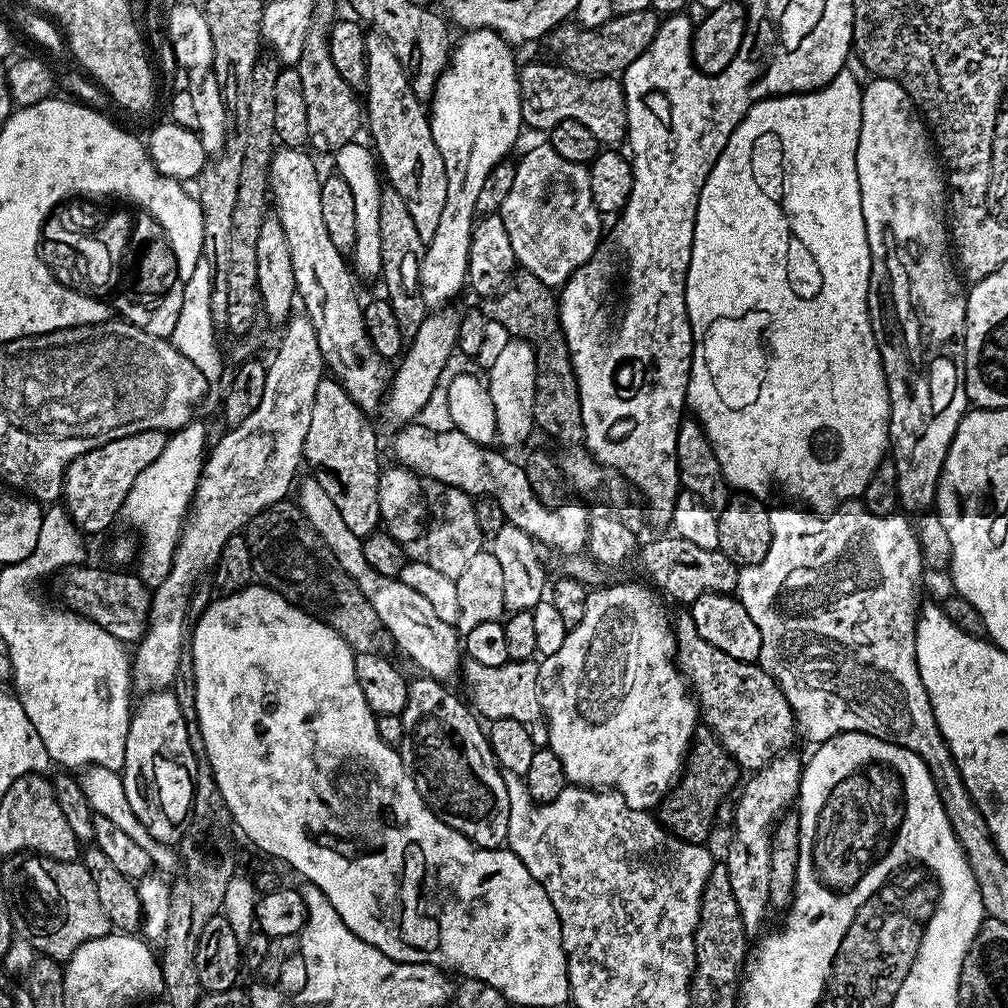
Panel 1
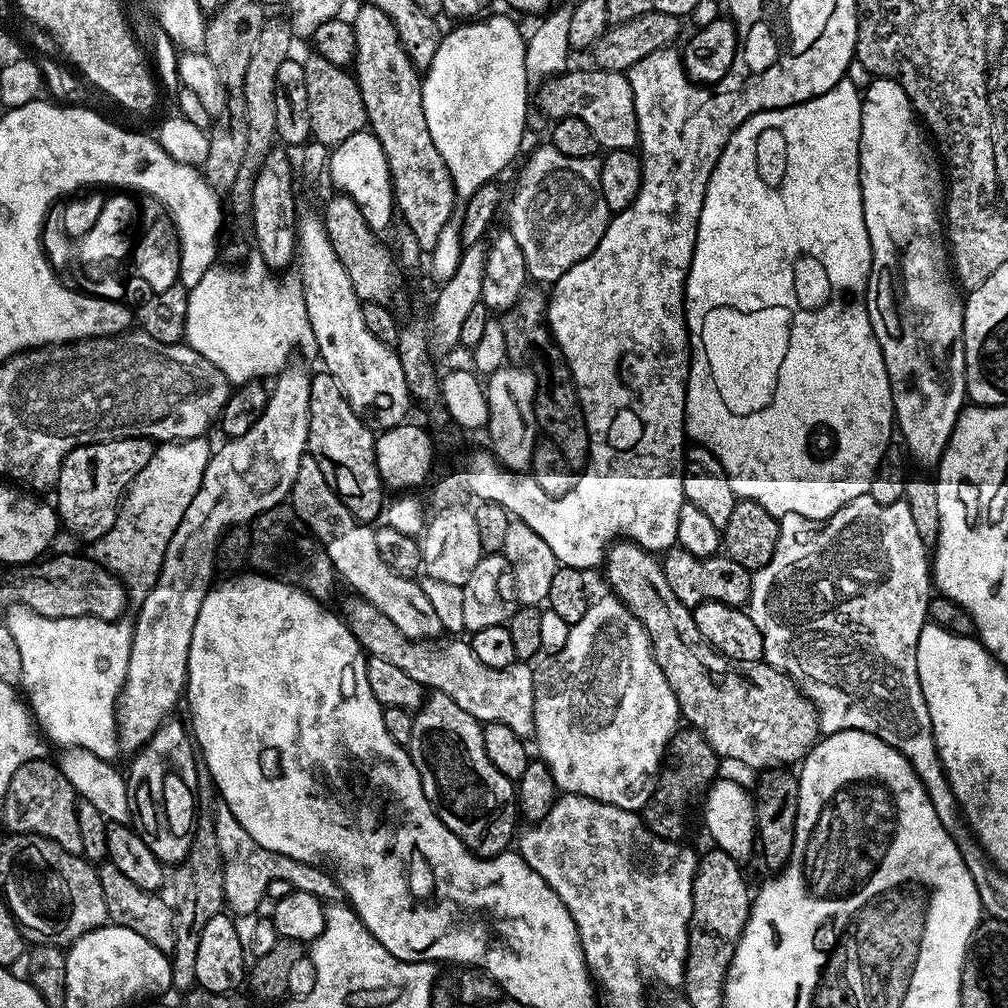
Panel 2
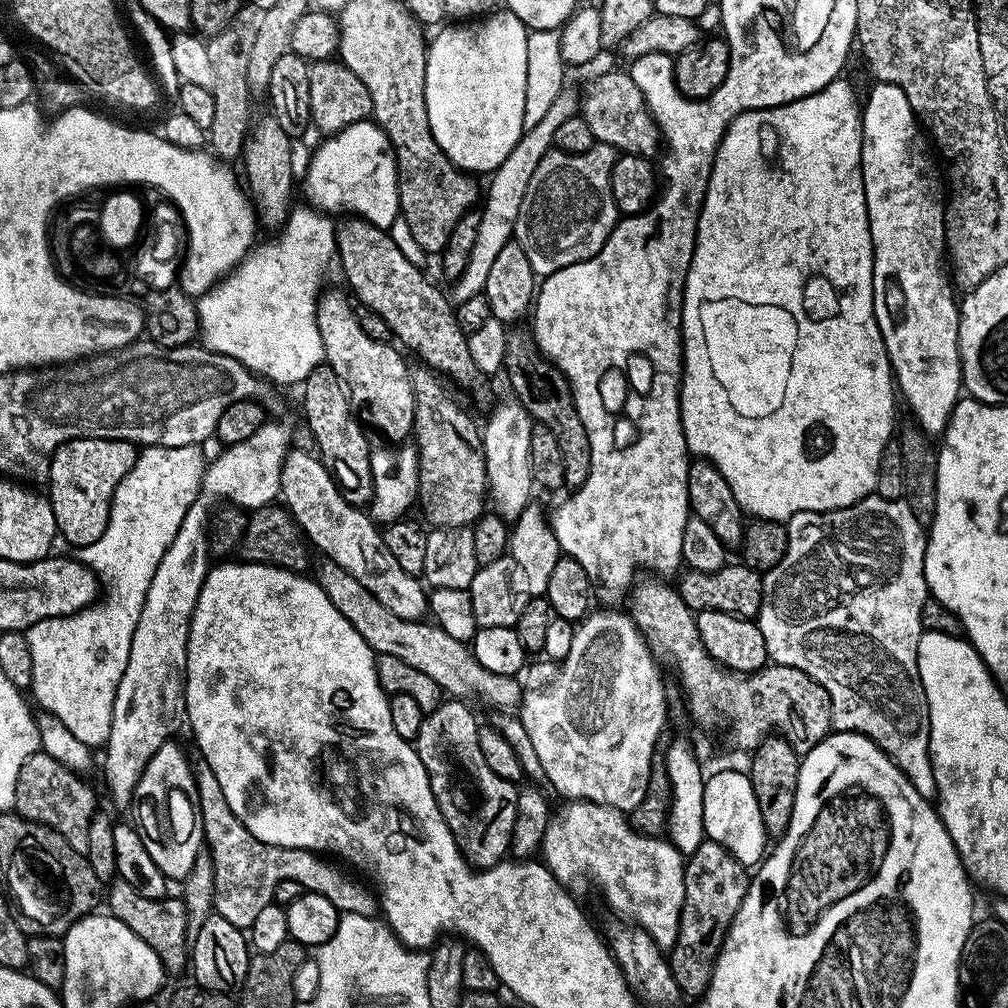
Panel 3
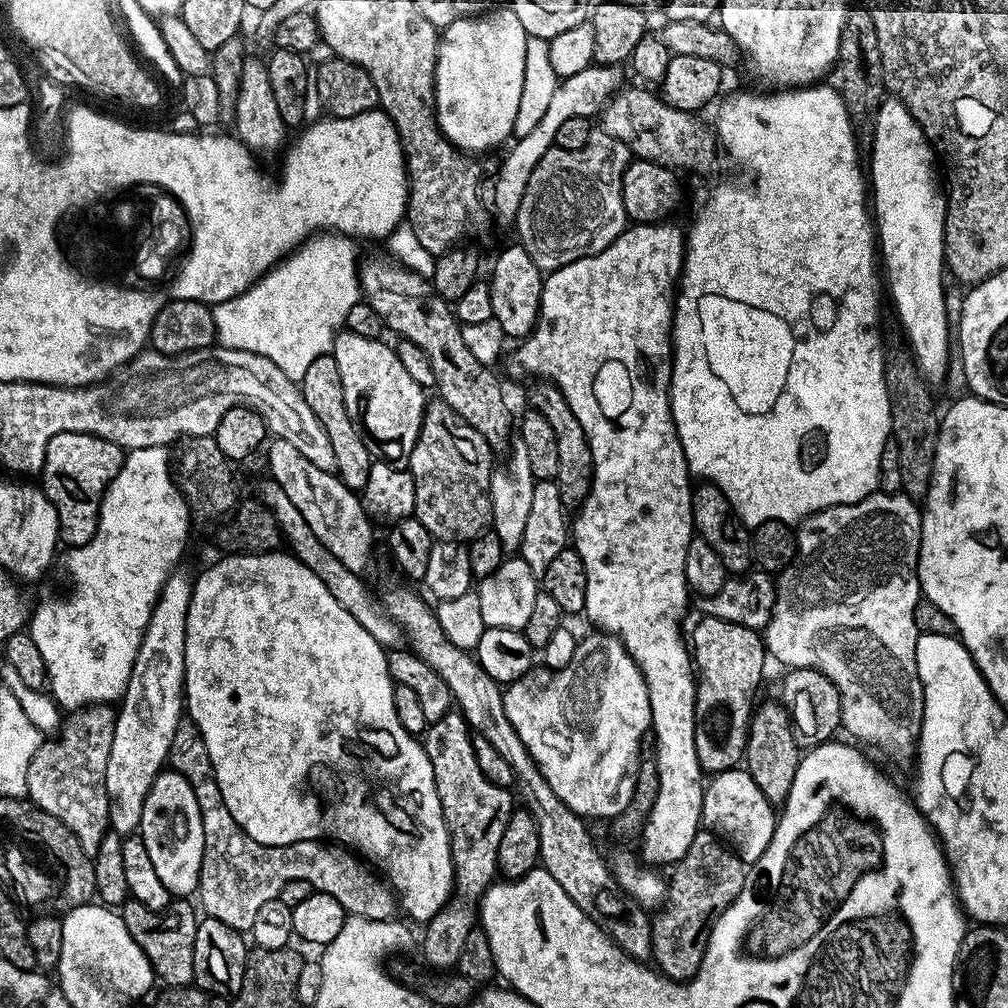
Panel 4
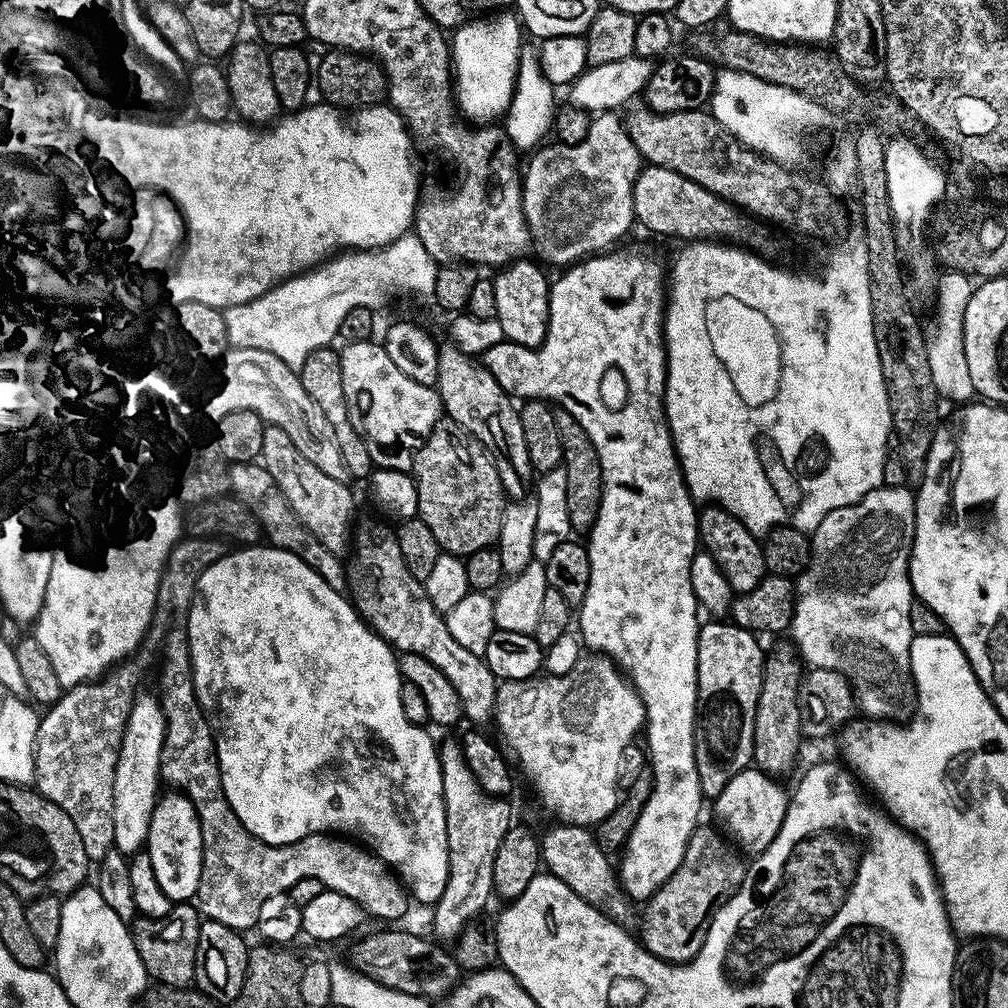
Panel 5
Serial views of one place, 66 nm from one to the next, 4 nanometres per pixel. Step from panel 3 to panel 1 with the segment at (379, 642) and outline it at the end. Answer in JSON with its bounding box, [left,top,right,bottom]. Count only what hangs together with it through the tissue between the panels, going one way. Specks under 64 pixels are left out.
[463,659,548,748]

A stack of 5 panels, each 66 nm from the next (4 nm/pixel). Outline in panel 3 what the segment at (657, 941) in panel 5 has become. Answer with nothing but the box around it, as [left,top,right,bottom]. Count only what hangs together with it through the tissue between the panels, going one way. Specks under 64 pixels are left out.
[667,838,749,998]

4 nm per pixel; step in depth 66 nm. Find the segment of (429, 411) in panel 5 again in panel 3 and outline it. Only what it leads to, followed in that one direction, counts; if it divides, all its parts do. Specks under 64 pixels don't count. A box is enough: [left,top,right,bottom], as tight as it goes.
[316,291,415,441]

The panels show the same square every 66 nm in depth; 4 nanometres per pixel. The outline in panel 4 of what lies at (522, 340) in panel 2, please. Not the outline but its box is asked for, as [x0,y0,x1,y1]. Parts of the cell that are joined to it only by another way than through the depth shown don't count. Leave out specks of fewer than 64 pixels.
[528,379,594,510]

